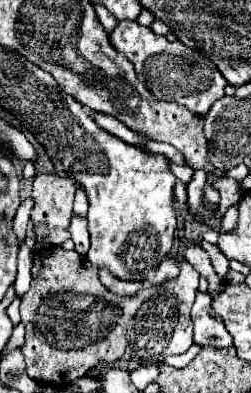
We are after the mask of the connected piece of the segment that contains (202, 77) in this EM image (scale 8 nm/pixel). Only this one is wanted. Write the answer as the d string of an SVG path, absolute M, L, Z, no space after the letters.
M118 22L116 28L110 32L110 44L124 54L136 68L136 76L144 86L158 98L176 102L184 108L188 108L196 116L204 116L210 106L224 96L226 78L220 74L220 70L204 58L200 52L188 48L180 40L170 42L166 36L154 34L150 28L140 26L138 22Z

